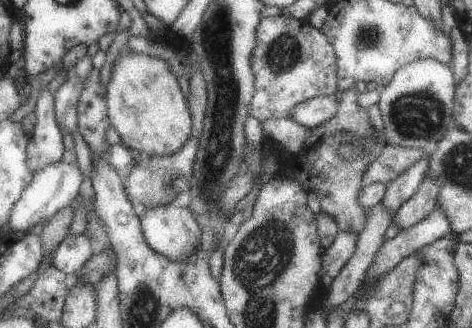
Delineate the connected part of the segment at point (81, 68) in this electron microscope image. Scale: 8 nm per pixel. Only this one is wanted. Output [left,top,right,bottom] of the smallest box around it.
[53,55,91,132]

